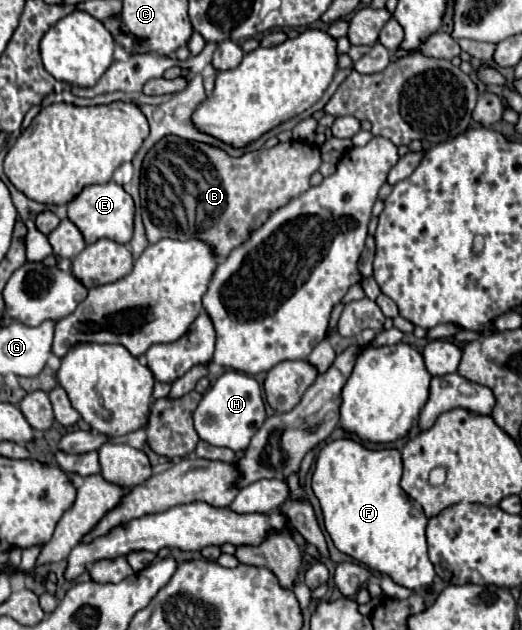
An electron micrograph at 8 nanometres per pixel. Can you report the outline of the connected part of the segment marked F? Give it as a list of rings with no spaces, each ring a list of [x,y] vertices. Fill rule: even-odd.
[[[337,439],[319,451],[311,487],[321,503],[325,529],[341,553],[371,571],[389,575],[413,593],[431,591],[435,569],[427,557],[427,517],[401,489],[401,473],[403,465],[397,449],[369,451],[353,439]],[[413,509],[417,515],[411,513]]]

